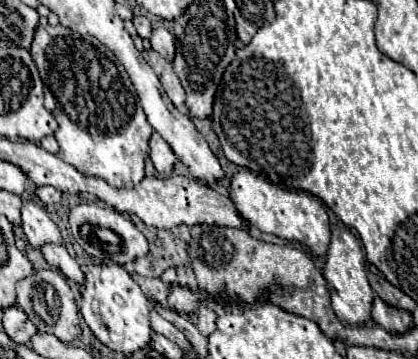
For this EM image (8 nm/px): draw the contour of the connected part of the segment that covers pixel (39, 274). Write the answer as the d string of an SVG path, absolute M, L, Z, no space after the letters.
M57 269L35 271L29 279L23 279L17 285L17 305L25 311L29 321L41 331L59 337L63 343L71 343L75 337L81 335L79 325L79 309L75 305L73 291L67 285L67 279Z

